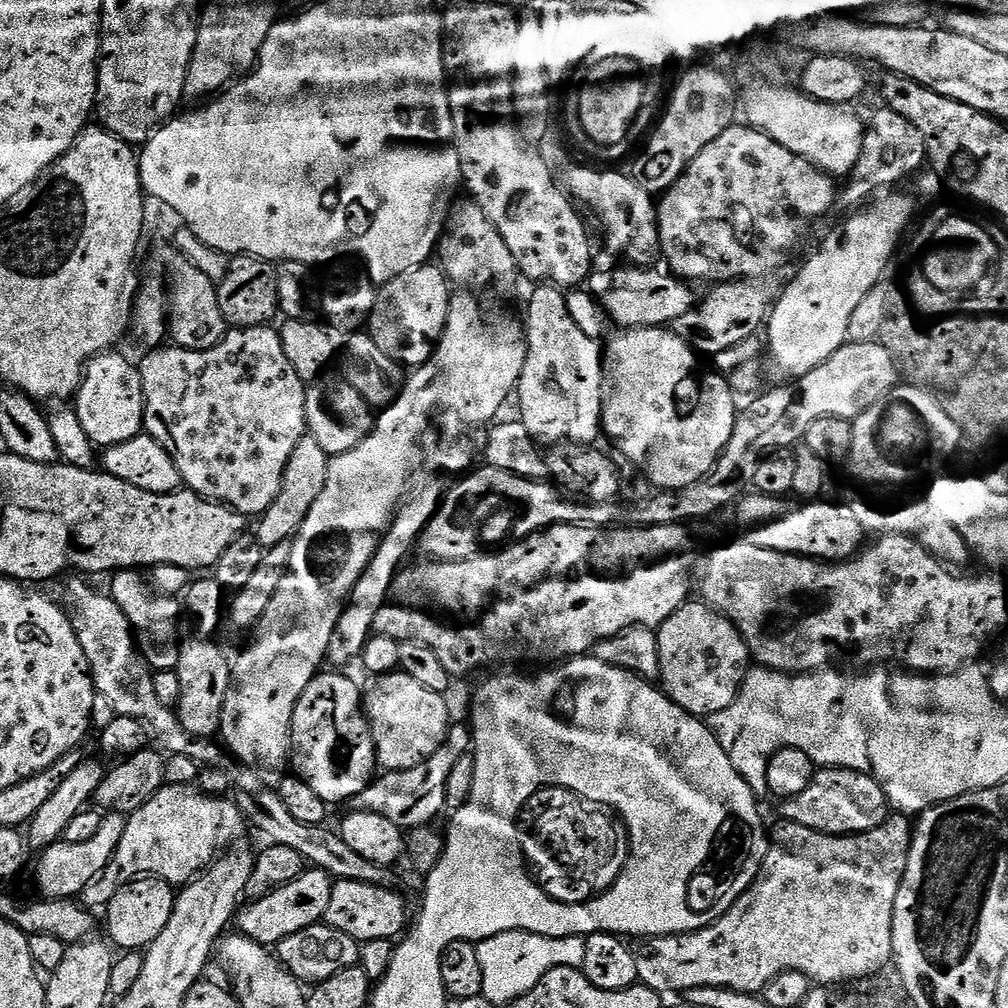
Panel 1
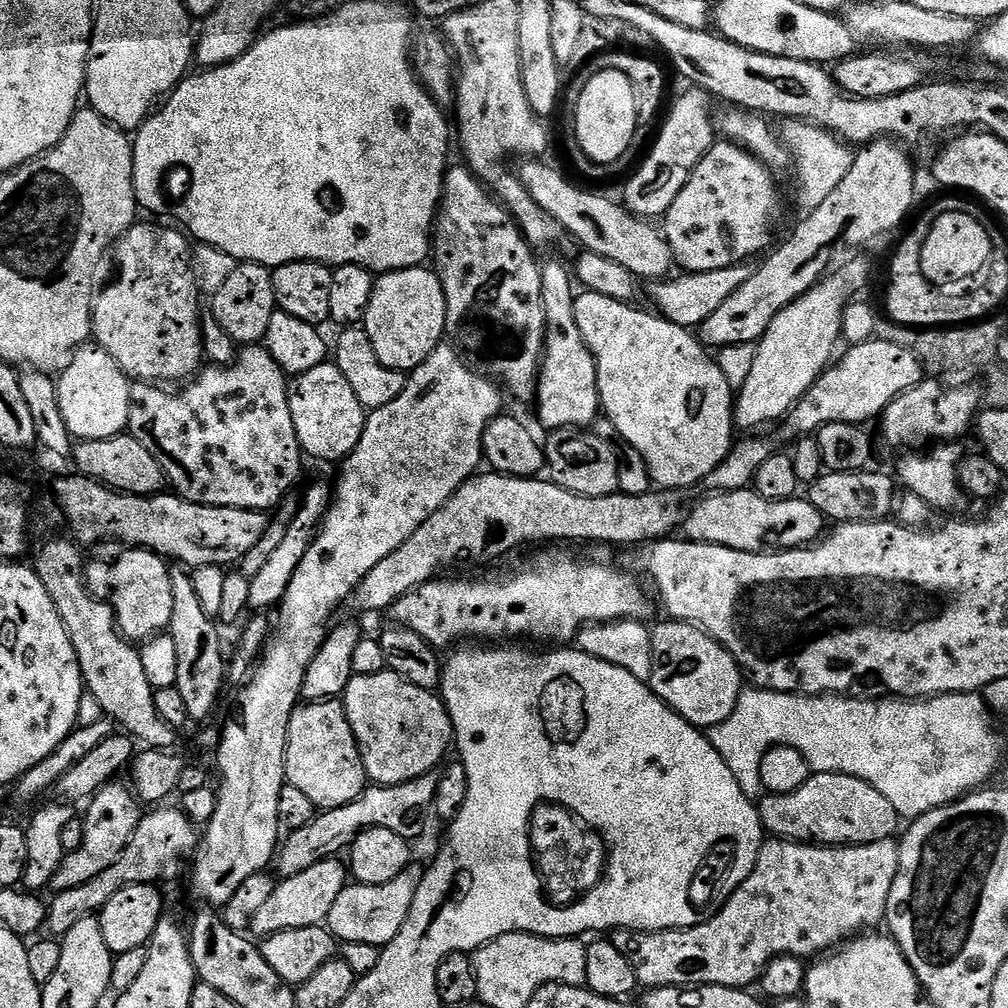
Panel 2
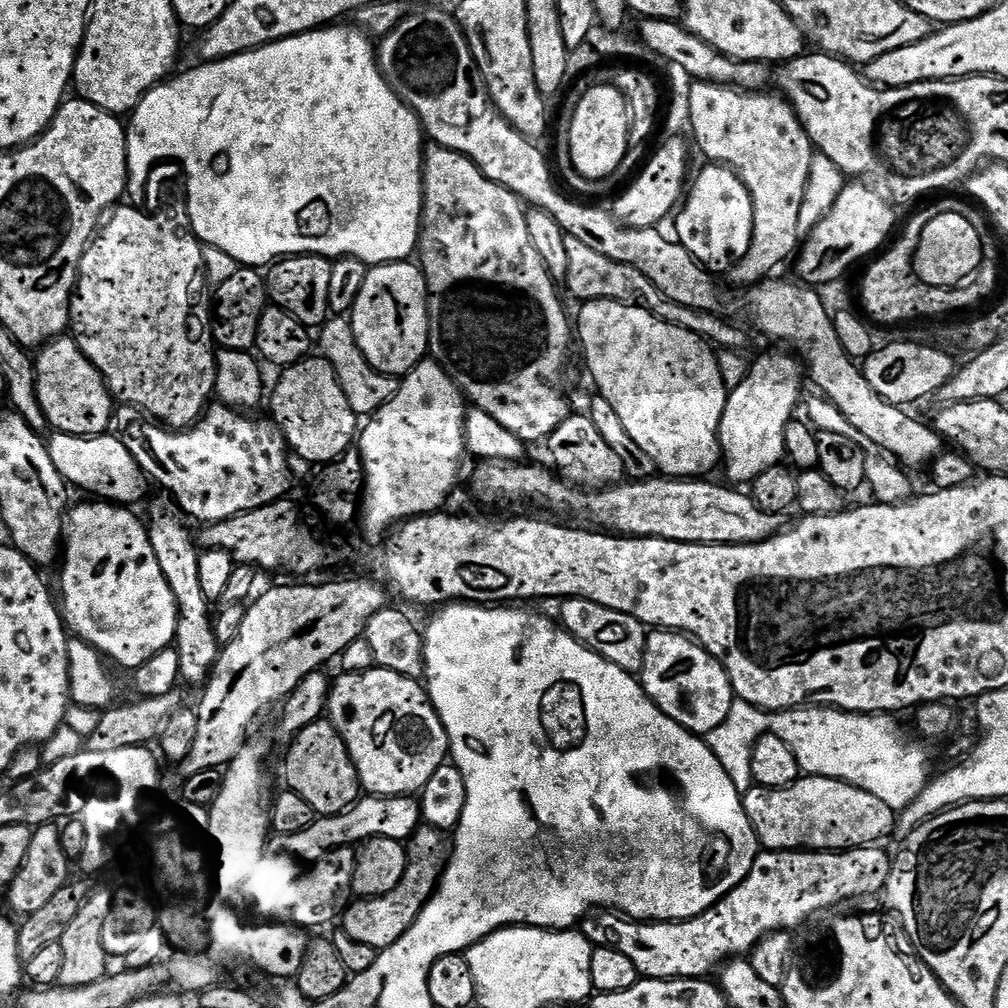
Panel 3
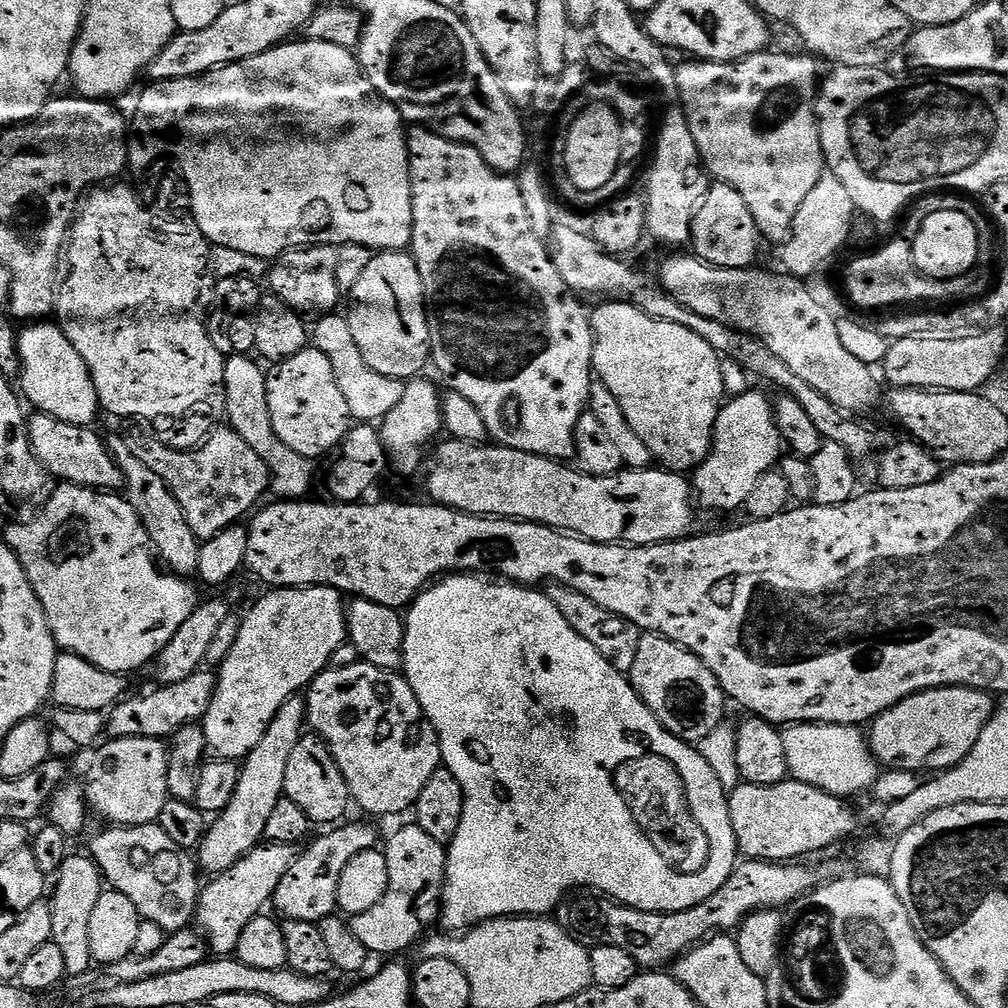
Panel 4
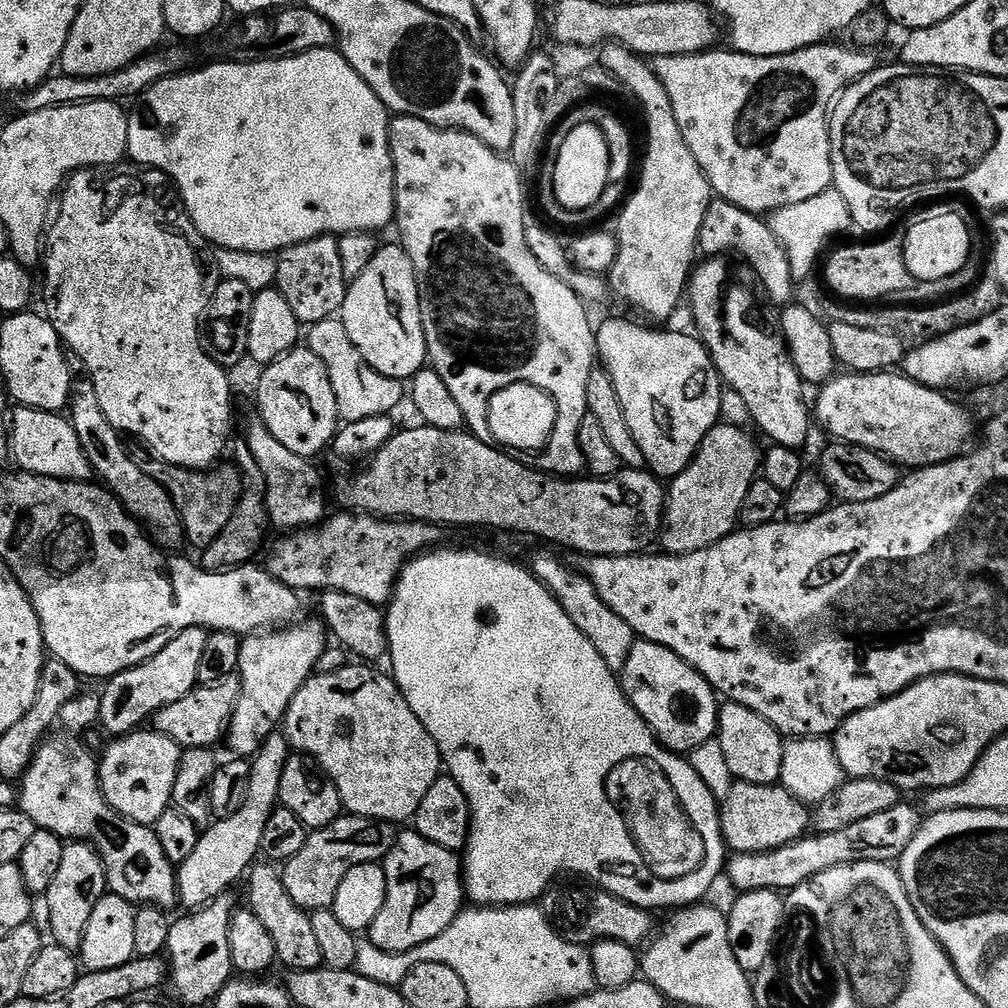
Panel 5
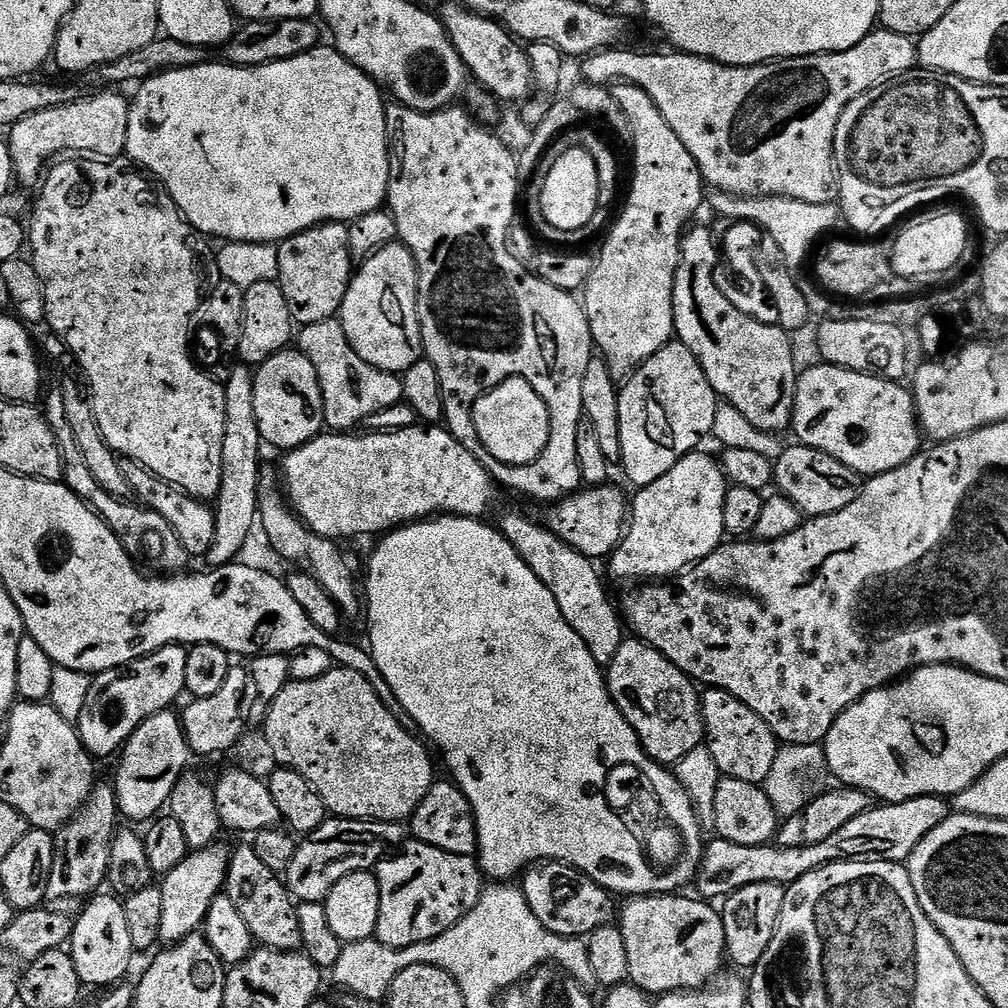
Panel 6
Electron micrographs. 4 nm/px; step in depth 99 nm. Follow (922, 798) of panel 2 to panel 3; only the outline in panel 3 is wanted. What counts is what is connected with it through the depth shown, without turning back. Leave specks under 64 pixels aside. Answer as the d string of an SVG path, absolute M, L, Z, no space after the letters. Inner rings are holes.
M733 699L730 706L730 714L722 718L719 726L714 726L707 734L707 742L710 750L714 750L714 758L722 762L722 770L730 774L730 778L737 786L749 783L752 775L752 751L758 742L758 738L766 735L777 736L794 750L794 758L798 758L798 766L801 773L809 776L825 776L841 780L847 784L858 786L874 798L882 798L886 806L890 806L896 813L901 812L918 794L922 794L924 787L928 785L934 770L928 765L928 752L925 745L919 739L911 740L904 733L904 728L899 724L897 717L892 714L865 714L863 712L842 712L839 708L827 706L805 706L803 708L787 708L784 712L766 712L763 708L754 706L745 700Z

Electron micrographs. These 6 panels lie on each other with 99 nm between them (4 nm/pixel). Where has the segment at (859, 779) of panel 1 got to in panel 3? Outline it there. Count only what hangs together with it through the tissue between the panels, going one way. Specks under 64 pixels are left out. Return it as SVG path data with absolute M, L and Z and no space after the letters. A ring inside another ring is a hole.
M804 774L785 788L752 786L747 791L743 793L744 809L750 818L753 830L756 831L756 838L760 842L761 849L770 852L798 852L801 850L839 852L849 848L866 848L879 845L884 842L880 840L886 839L887 836L891 837L896 830L898 813L890 806L886 806L882 798L874 798L874 794L834 778Z

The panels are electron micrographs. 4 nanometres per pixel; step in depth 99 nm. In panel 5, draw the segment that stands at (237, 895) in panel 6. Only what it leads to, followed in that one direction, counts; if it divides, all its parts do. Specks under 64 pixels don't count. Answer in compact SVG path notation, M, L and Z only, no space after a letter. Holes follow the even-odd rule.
M257 862L252 865L246 876L246 907L254 914L254 918L258 918L258 922L262 922L262 926L266 926L267 933L274 940L277 961L281 965L284 963L285 969L305 972L321 967L324 959L318 946L318 937L314 934L311 915L305 909L299 908L290 898L290 894L286 894L281 873L277 869L275 872L272 868L275 867L268 862Z

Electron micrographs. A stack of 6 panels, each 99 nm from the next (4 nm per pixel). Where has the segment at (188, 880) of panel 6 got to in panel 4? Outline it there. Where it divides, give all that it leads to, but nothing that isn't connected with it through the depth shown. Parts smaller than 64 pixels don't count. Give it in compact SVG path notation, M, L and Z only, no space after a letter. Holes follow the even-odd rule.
M300 694L291 696L282 706L282 710L278 710L278 714L274 714L270 726L266 726L266 734L262 734L262 742L258 742L258 746L254 746L254 750L250 750L250 754L244 757L240 769L238 790L234 790L234 798L230 798L230 806L226 806L226 810L213 819L216 820L213 824L211 821L210 827L205 831L204 837L198 845L198 864L203 871L205 868L208 874L215 874L230 870L230 866L237 864L250 849L264 840L264 831L270 813L274 811L274 806L278 806L280 800L285 799L286 765L290 762L290 754L294 754L294 746L298 746L298 742L306 734L307 714L307 699Z

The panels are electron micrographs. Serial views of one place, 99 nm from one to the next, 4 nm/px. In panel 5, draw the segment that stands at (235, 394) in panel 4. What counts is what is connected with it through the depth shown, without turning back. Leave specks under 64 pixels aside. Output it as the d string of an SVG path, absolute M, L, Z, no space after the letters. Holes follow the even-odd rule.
M253 418L245 430L243 439L250 446L250 452L254 454L254 462L258 462L258 470L262 470L262 478L266 478L266 506L268 518L273 529L303 530L314 528L324 523L324 480L320 472L315 468L313 461L306 456L293 454L286 450L274 434L264 424L263 420Z

